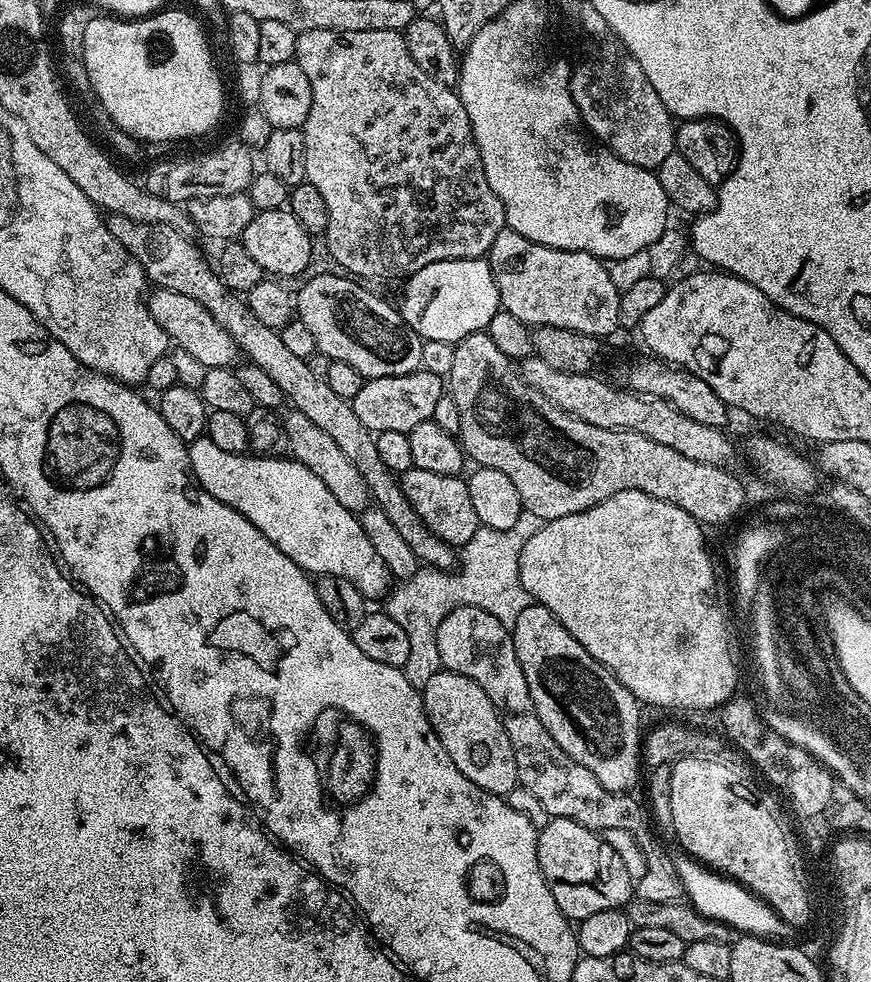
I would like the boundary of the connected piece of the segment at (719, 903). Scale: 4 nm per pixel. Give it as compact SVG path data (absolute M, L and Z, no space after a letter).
M680 852L672 856L675 869L678 871L681 889L689 903L703 916L710 917L730 928L747 935L758 935L762 938L788 940L794 934L793 926L781 918L767 903L746 887L729 877L720 874L708 874L705 865L693 860L687 853Z

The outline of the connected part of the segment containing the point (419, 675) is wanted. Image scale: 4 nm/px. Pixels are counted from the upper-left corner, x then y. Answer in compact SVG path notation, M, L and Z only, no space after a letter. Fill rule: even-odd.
M521 511L510 530L494 530L481 526L474 538L463 544L458 570L420 566L409 580L397 583L387 593L383 601L385 604L382 604L383 611L394 618L394 622L398 622L398 626L402 626L402 630L406 630L406 635L410 638L410 656L406 658L402 671L414 687L423 689L424 684L430 682L436 672L441 671L436 635L442 618L446 618L450 609L459 604L490 606L498 622L511 626L518 614L522 614L526 606L534 603L526 586L522 586L520 551L522 546L526 546L526 542L530 542L530 538L534 538L541 523L538 514Z

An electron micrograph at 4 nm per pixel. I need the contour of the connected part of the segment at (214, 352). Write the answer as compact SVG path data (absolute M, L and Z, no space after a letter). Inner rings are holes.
M153 287L146 303L150 314L154 314L154 322L166 330L169 341L174 342L176 348L186 350L186 354L198 358L204 368L232 368L237 363L238 349L234 338L214 322L214 314L210 314L202 302L194 302L194 298L186 298L186 294L174 290Z

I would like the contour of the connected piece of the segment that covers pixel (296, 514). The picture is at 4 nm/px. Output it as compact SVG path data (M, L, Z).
M206 434L188 444L188 457L196 481L218 502L238 510L262 530L299 568L316 576L346 578L365 598L383 597L389 591L388 567L378 558L378 550L370 546L357 513L346 510L302 462L279 460L276 454L226 454Z

